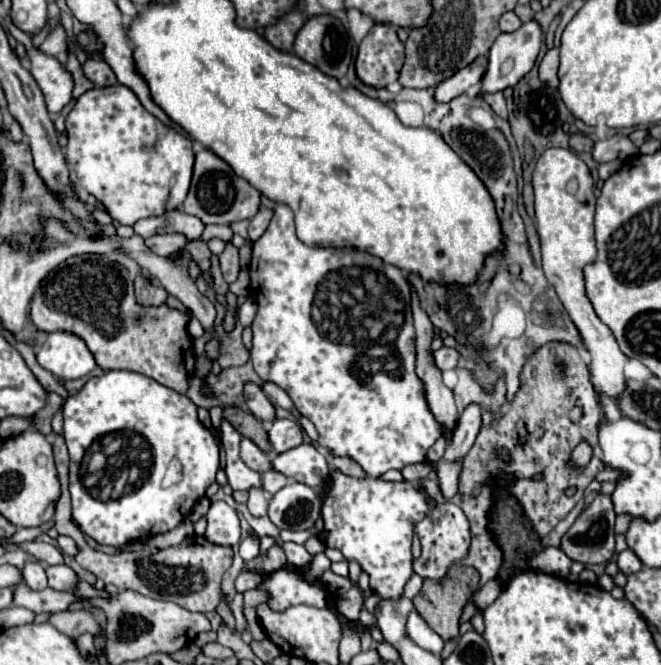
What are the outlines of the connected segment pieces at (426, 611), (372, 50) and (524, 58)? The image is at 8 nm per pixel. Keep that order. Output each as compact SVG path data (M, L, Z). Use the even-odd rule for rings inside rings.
M455 563L443 579L439 579L439 581L425 579L421 593L415 595L413 603L415 603L417 613L427 621L427 625L443 641L451 641L453 637L459 635L459 619L463 615L463 607L469 603L469 597L473 597L473 593L477 589L479 589L479 573L473 567L465 567L461 563Z
M373 25L373 29L367 33L367 37L359 45L357 53L357 77L375 89L385 89L389 83L395 83L403 65L405 53L403 53L403 43L397 39L397 29L393 25Z
M535 21L523 23L523 27L513 33L501 33L489 51L485 77L481 79L481 87L479 87L479 97L485 93L505 91L507 87L517 85L533 69L539 49L541 49L541 27Z

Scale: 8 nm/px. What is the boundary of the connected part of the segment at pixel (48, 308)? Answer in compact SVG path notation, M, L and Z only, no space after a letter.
M75 255L67 259L35 291L31 319L41 331L61 329L81 337L103 371L125 369L143 373L179 393L185 393L189 387L189 377L195 367L193 343L187 335L189 317L167 305L137 305L133 281L127 277L127 267L119 261L105 255Z

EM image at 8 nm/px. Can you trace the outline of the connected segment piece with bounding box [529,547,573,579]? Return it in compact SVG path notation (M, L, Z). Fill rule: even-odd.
M547 547L547 549L543 549L537 557L533 557L529 565L531 565L535 571L557 573L557 575L561 575L561 577L565 579L567 573L569 573L571 563L573 563L573 561L571 561L561 549L557 549L557 547Z

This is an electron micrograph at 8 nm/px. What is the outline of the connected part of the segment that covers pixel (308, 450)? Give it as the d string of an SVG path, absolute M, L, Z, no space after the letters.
M301 443L285 453L279 453L273 459L273 469L309 487L323 485L329 477L325 455L309 443Z

